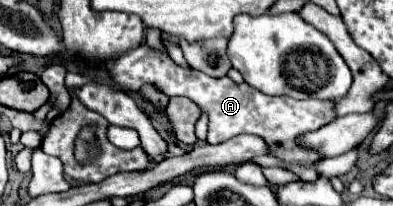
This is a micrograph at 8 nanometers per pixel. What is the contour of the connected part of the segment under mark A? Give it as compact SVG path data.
M145 43L137 49L121 55L117 61L111 61L105 65L105 69L113 77L113 87L121 91L139 91L145 83L153 83L161 91L165 91L169 97L183 95L195 101L203 111L209 115L209 135L207 143L223 143L239 133L251 133L259 135L269 143L269 153L273 157L279 157L285 161L285 169L291 169L299 175L299 181L315 181L317 171L313 171L311 163L319 159L315 151L305 151L295 143L299 135L305 131L313 131L323 127L325 123L333 121L333 103L319 101L319 99L291 99L291 97L271 97L263 95L259 89L253 89L247 83L233 83L229 77L209 77L205 73L199 73L195 69L183 69L177 63L173 63L165 53L155 51L147 47Z

